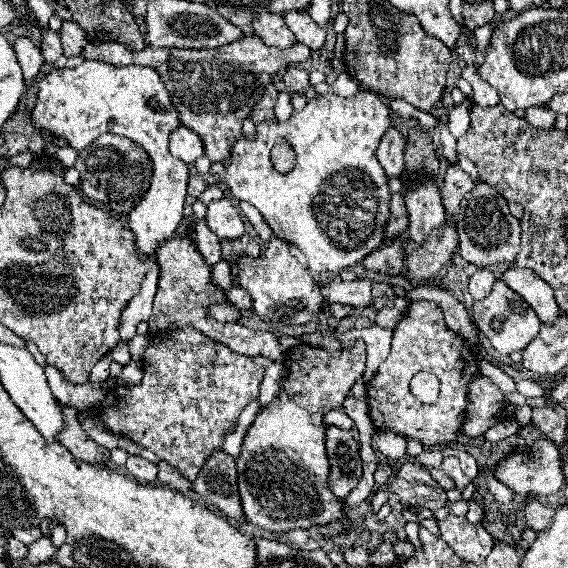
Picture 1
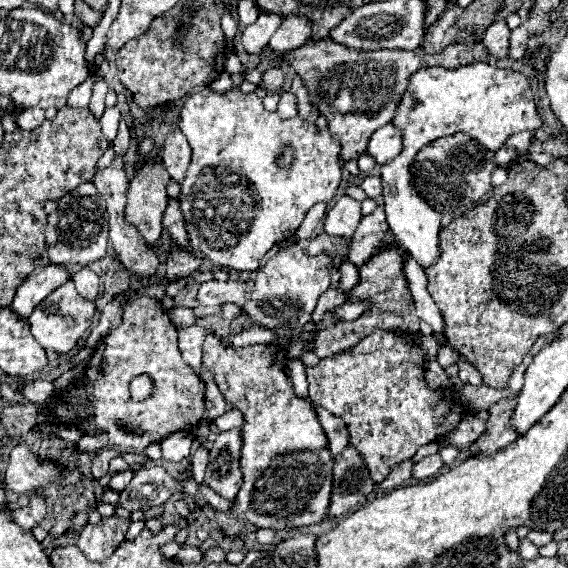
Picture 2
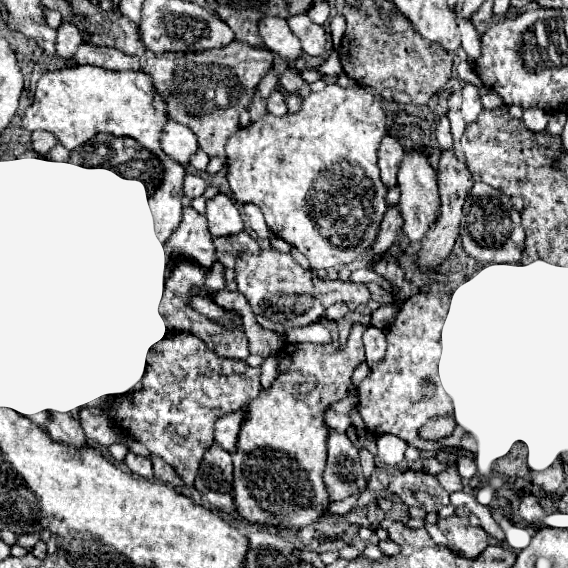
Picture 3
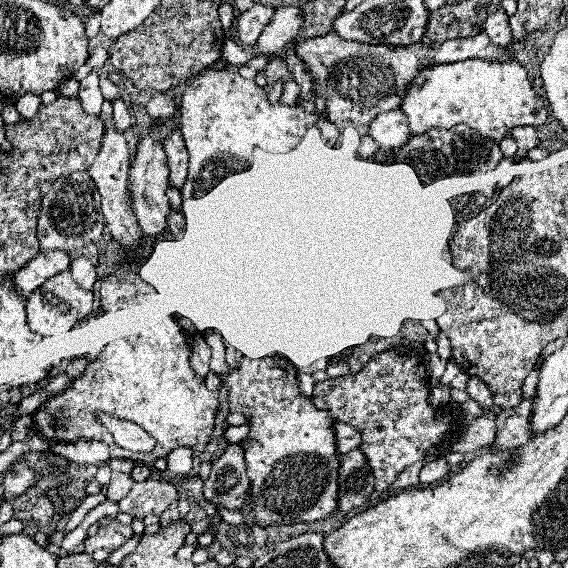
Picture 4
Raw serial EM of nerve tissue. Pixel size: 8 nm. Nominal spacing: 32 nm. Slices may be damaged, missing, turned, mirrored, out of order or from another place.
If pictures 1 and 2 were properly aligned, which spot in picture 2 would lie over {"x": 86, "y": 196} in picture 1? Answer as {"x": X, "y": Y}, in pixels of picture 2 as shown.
{"x": 481, "y": 196}

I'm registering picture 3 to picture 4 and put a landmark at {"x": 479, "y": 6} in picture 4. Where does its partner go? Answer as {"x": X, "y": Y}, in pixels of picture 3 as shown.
{"x": 84, "y": 16}

